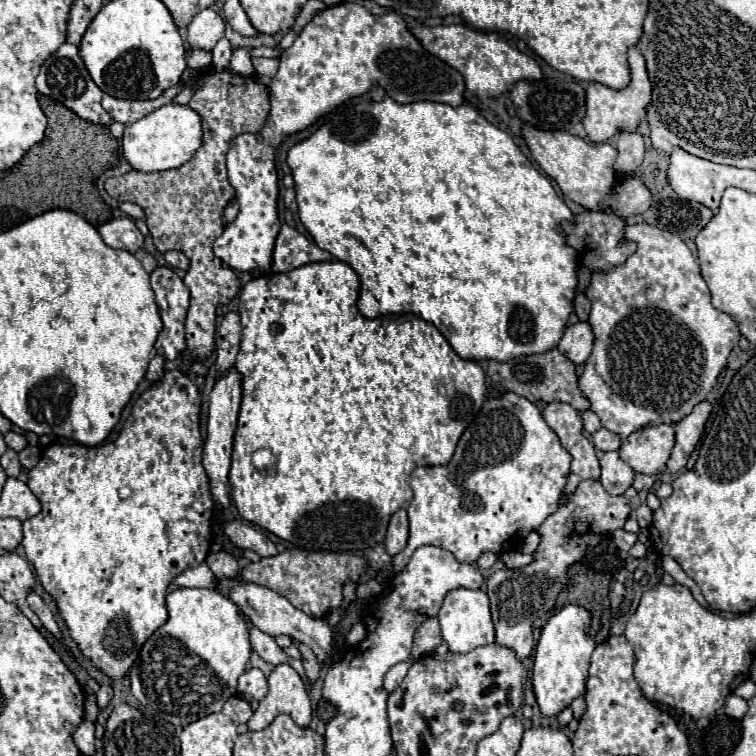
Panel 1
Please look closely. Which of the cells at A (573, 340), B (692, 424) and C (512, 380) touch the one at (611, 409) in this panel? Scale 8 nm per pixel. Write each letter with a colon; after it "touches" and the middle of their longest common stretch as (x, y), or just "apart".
A: touches (593, 341)
B: touches (691, 411)
C: touches (582, 394)

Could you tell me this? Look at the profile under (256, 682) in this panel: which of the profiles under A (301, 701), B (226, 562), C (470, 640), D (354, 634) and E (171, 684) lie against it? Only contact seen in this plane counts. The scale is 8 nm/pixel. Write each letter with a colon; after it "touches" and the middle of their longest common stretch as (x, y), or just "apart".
A: touches (267, 689)
B: apart
C: apart
D: apart
E: touches (238, 678)

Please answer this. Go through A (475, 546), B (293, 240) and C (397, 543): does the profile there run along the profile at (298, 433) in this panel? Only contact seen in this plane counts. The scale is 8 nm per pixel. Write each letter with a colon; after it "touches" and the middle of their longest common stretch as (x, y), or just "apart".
A: touches (442, 464)
B: touches (301, 265)
C: touches (389, 521)

